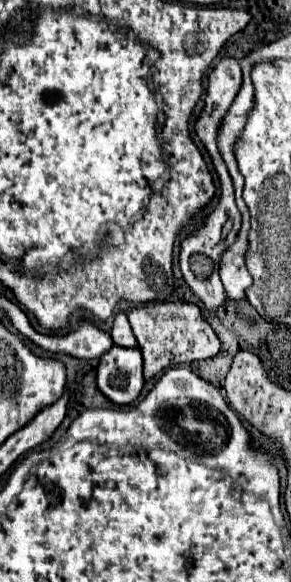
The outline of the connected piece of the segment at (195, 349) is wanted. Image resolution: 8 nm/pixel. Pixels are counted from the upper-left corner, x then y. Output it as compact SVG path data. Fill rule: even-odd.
M154 302L128 312L132 332L144 358L144 378L152 380L158 372L176 364L212 358L220 352L220 340L192 302Z

